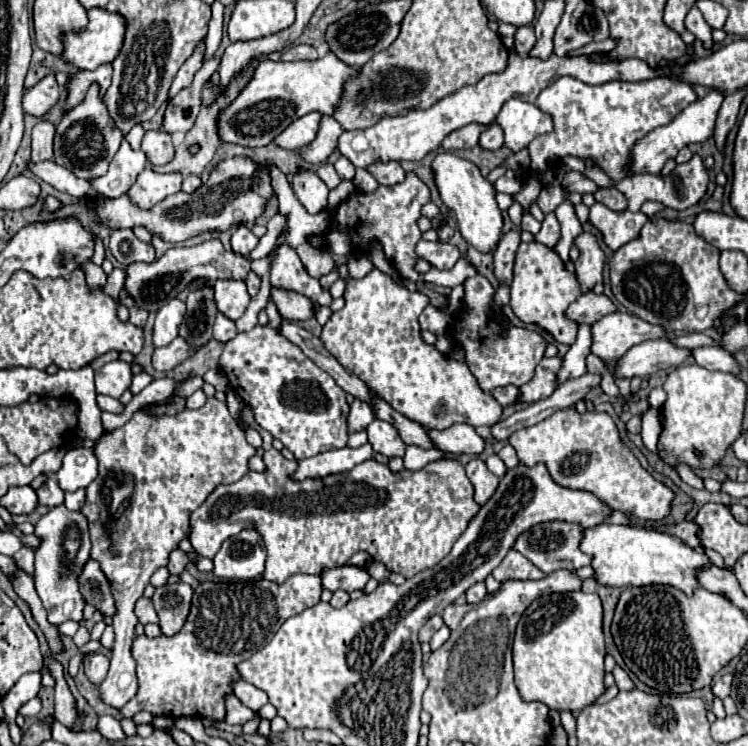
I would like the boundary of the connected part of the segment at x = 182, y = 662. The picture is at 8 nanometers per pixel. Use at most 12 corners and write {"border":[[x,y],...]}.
{"border":[[320,575],[204,581],[174,637],[134,639],[120,709],[224,721],[238,661],[320,601]]}

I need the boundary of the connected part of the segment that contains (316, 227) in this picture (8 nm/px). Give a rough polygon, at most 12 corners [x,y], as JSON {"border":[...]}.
{"border":[[274,163],[264,167],[272,179],[286,225],[278,245],[296,249],[312,233],[328,231],[330,215],[306,213],[288,177]]}

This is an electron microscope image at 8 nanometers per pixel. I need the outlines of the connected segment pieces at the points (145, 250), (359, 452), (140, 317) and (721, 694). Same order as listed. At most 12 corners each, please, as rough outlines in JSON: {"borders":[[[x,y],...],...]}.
{"borders":[[[132,229],[110,235],[110,251],[122,263],[152,263],[156,249]],[[370,443],[300,459],[292,481],[348,473],[372,459]],[[120,291],[122,301],[130,309],[130,323],[144,329],[148,313],[136,309],[132,299]],[[722,675],[712,683],[718,699],[730,695],[732,675]]]}

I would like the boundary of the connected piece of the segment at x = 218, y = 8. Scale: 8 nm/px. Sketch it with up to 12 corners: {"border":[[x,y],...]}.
{"border":[[212,3],[210,31],[206,35],[206,57],[212,59],[222,39],[224,5]]}

